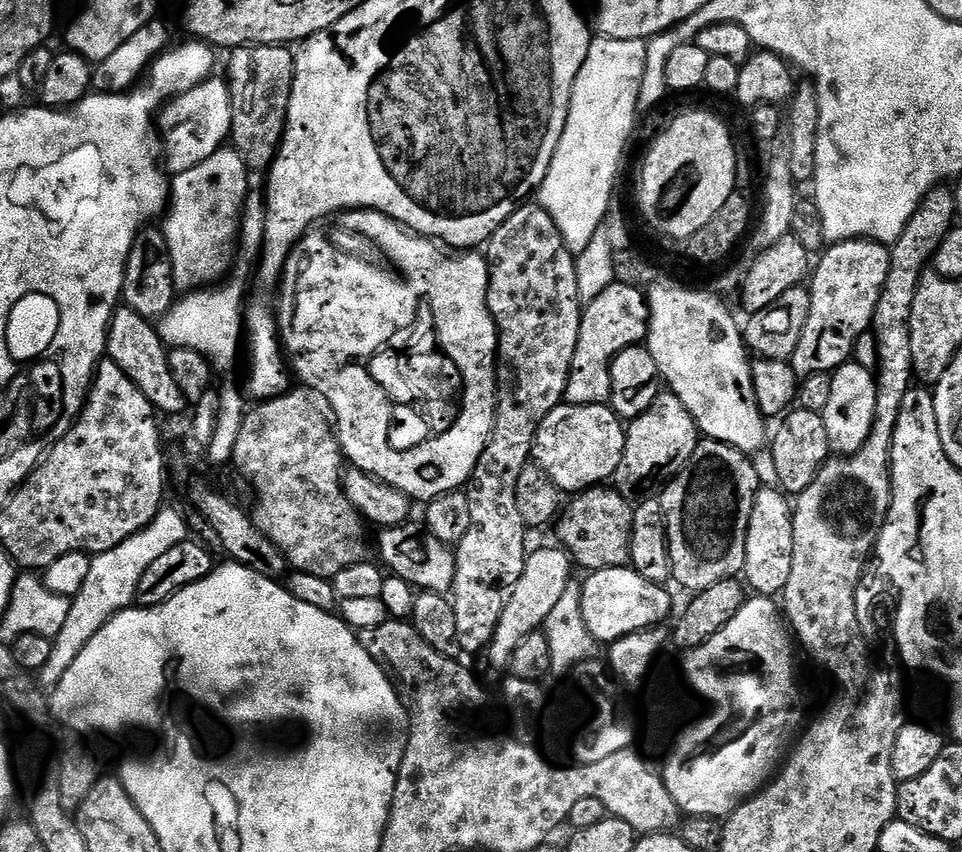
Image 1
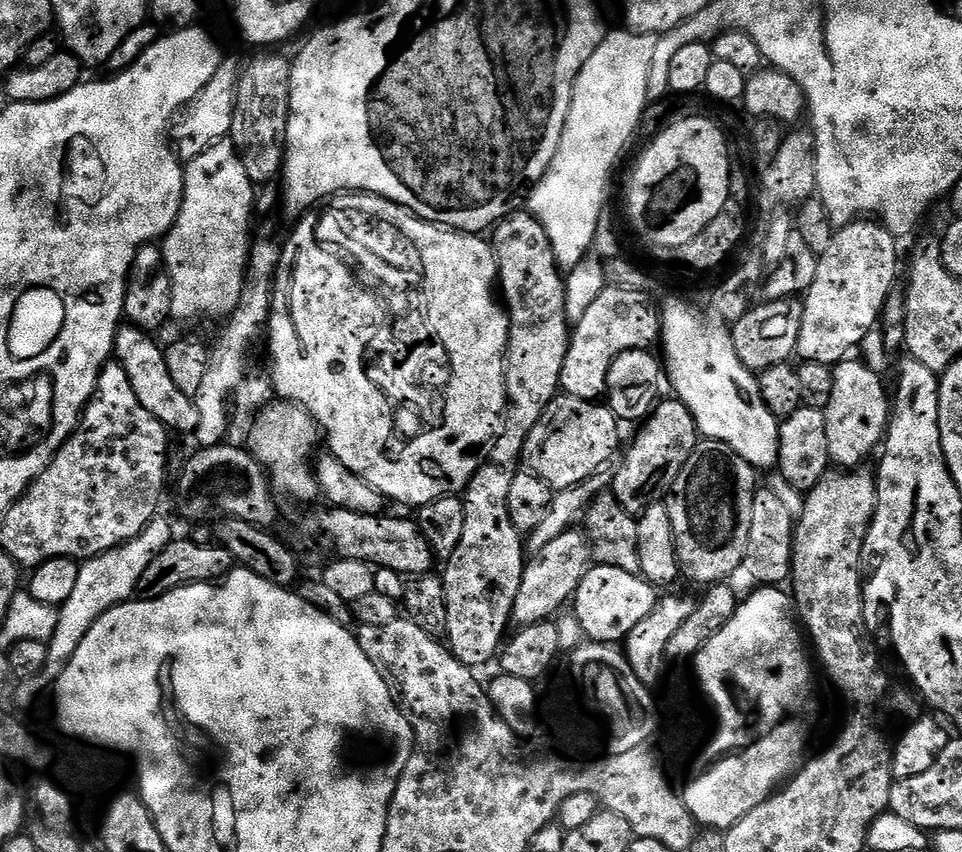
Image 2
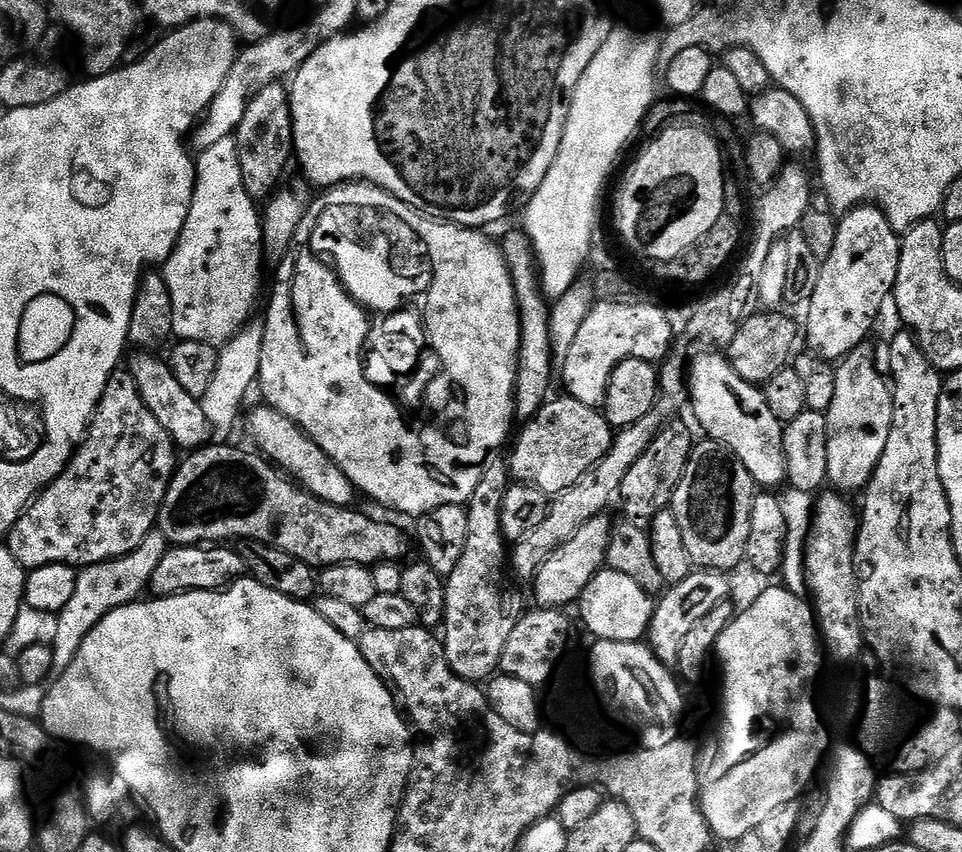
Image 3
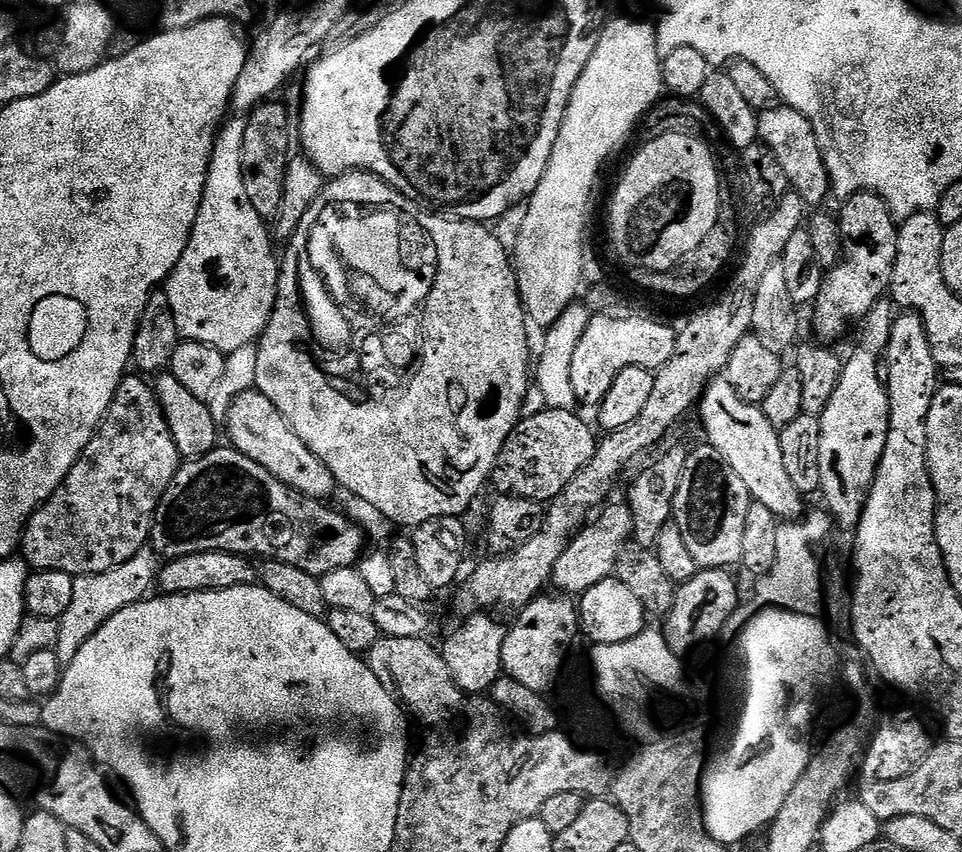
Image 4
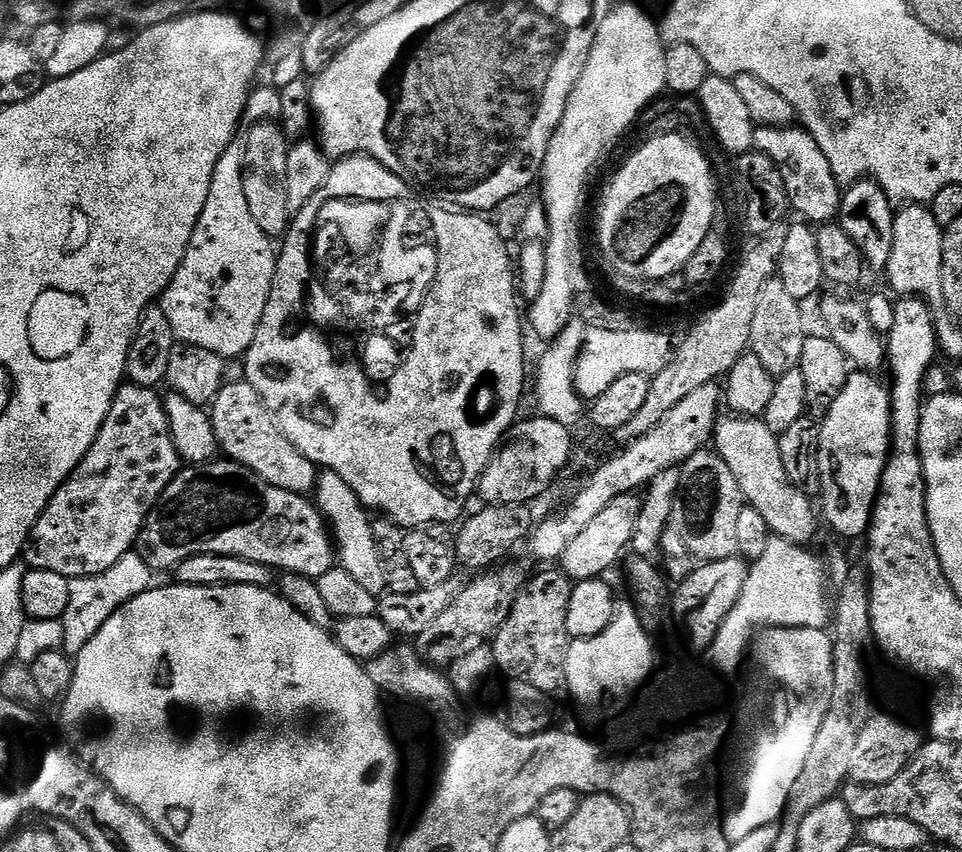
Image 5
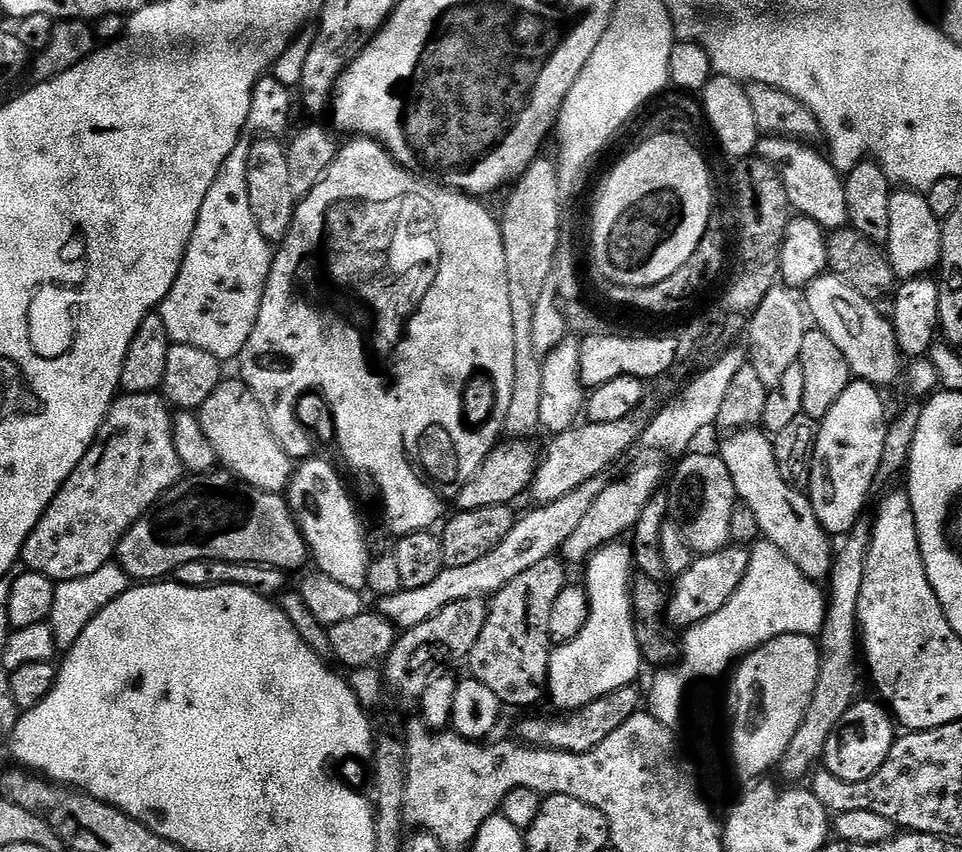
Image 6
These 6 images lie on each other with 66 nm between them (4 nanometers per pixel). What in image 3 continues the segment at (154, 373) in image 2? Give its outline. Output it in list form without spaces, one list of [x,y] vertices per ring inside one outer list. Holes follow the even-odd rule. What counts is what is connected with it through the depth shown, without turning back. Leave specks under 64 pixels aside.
[[[136,350],[133,353],[130,371],[134,382],[138,382],[142,400],[146,402],[146,406],[150,406],[150,412],[154,414],[154,418],[162,422],[162,426],[170,434],[172,443],[180,450],[205,447],[211,441],[211,427],[207,422],[201,401],[195,396],[186,394],[186,390],[182,390],[178,378],[174,378],[167,359],[159,360],[156,354],[148,350]]]

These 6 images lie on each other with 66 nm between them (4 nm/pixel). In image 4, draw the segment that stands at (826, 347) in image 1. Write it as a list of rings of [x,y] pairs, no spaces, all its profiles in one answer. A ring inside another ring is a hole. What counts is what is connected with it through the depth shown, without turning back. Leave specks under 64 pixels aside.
[[[855,192],[847,197],[838,211],[840,222],[840,246],[842,255],[840,261],[827,269],[822,290],[814,301],[816,308],[816,332],[821,341],[836,342],[839,336],[848,332],[852,323],[863,321],[864,315],[880,301],[885,299],[886,293],[892,286],[892,267],[894,258],[898,258],[898,224],[892,219],[892,211],[886,206],[886,202],[878,194],[873,192]]]

